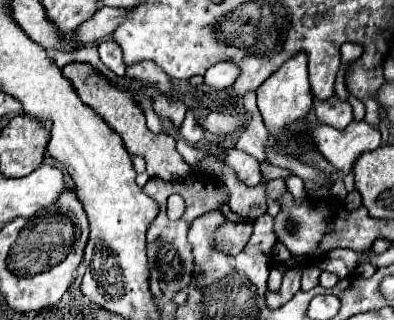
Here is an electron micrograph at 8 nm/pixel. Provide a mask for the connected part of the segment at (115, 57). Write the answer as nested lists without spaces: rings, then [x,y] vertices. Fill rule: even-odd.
[[[104,39],[98,43],[98,51],[100,51],[100,59],[102,63],[112,69],[118,77],[125,74],[124,61],[122,61],[122,49],[114,39]]]

